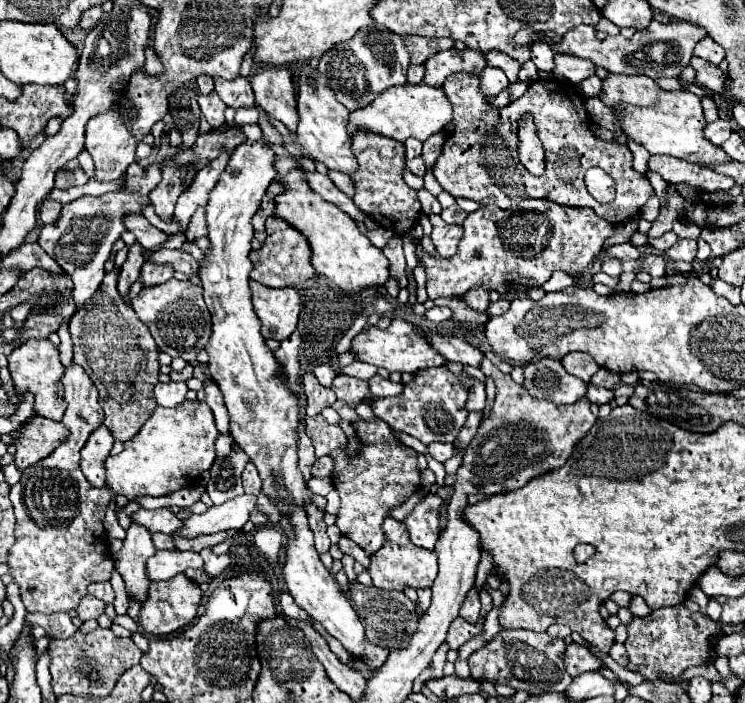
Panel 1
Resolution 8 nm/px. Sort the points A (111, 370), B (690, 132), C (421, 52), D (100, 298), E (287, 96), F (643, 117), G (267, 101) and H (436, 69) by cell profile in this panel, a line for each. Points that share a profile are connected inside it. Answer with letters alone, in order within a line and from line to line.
A D
B F
C
E G
H

